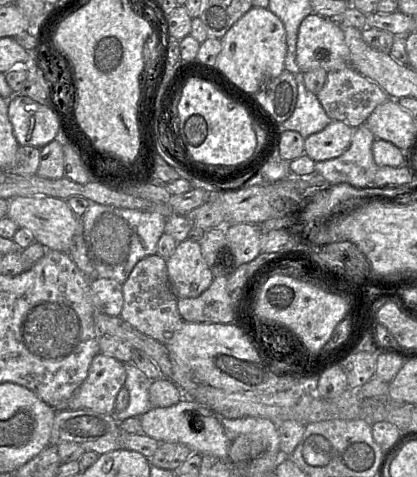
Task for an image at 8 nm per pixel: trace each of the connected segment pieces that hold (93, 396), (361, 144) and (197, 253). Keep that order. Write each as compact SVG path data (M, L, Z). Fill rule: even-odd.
M98 353L92 359L87 377L66 403L66 409L91 409L98 413L115 413L116 396L124 387L124 363Z
M364 124L356 128L348 149L339 157L316 162L314 166L315 175L320 175L331 185L349 184L355 188L367 188L373 186L373 180L377 171L377 166L372 155L372 144L375 136Z
M179 242L166 259L166 270L177 298L196 298L212 283L214 274L201 254L200 243Z

